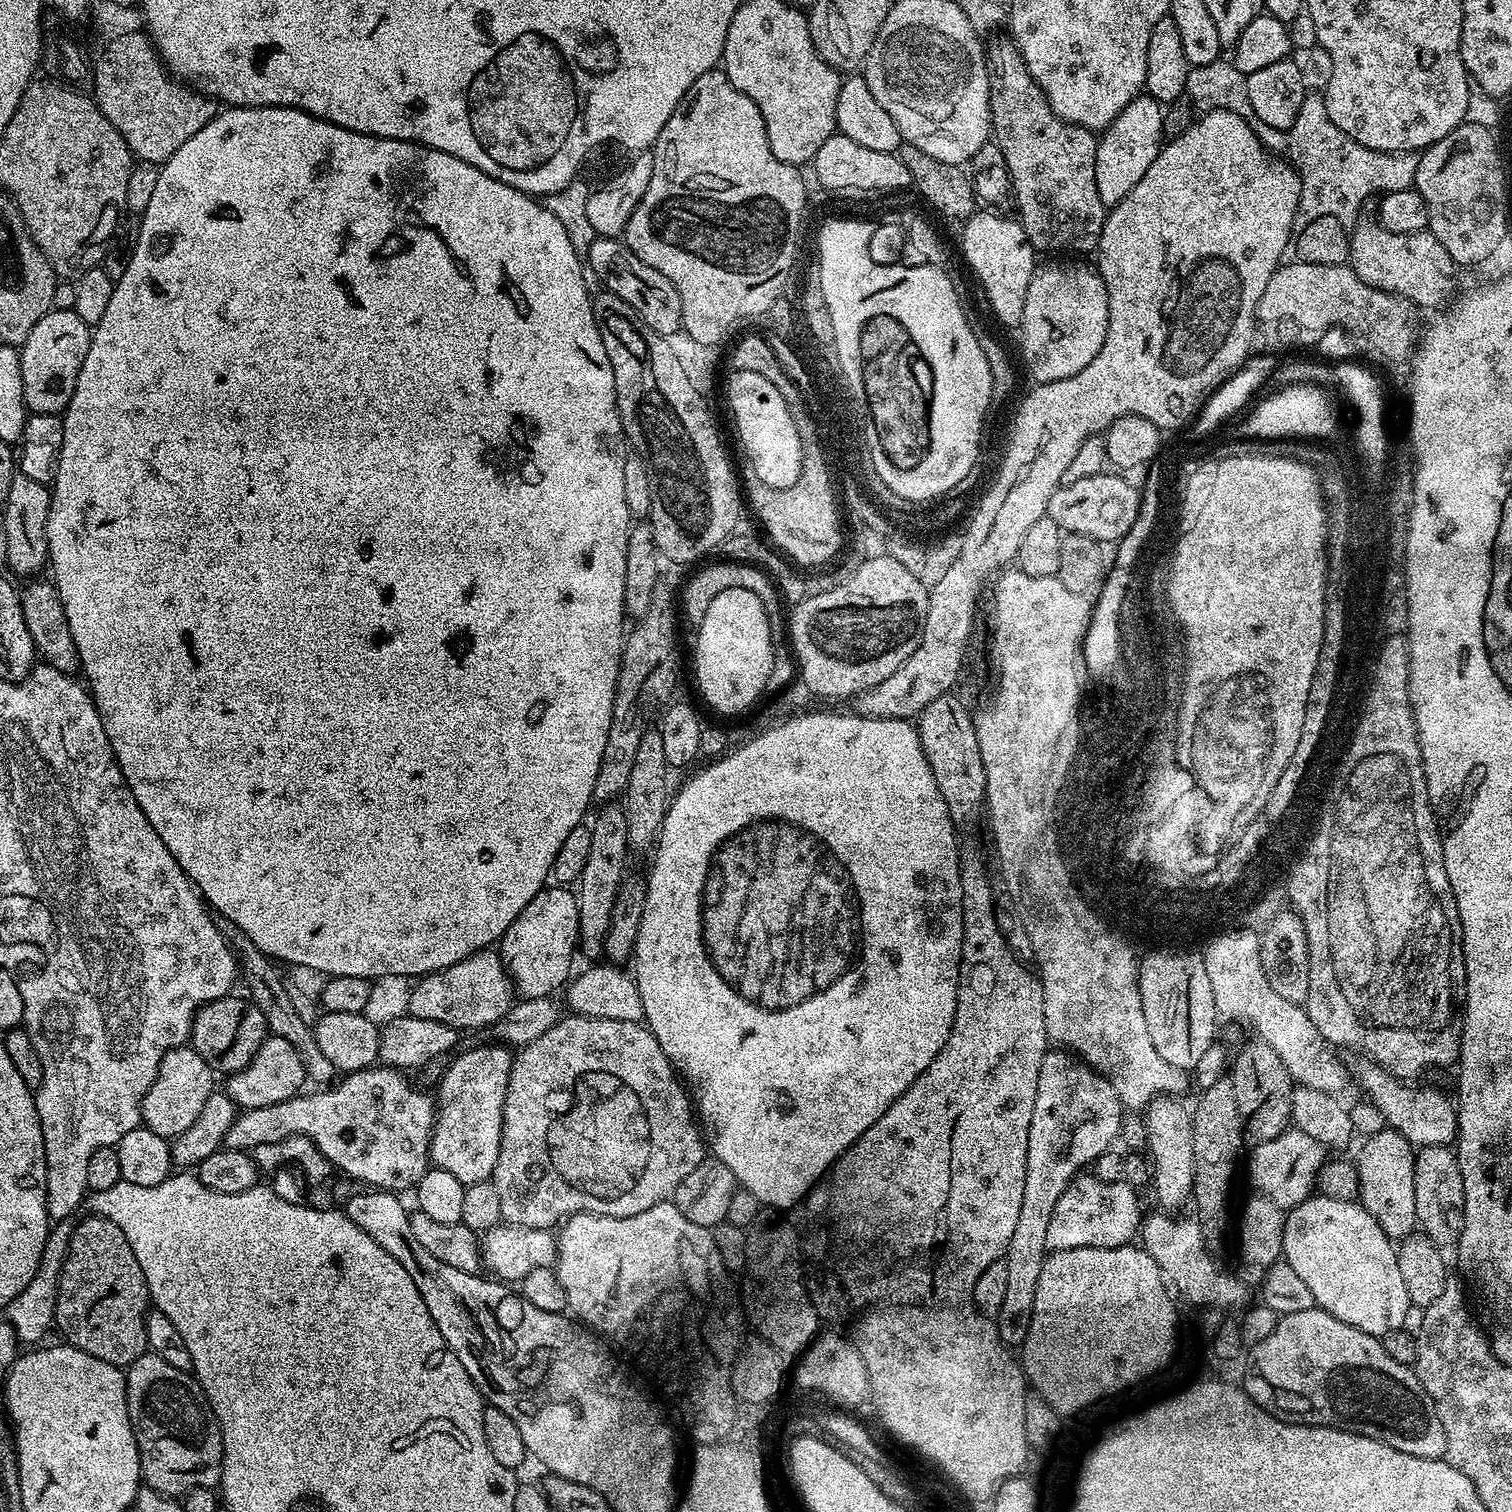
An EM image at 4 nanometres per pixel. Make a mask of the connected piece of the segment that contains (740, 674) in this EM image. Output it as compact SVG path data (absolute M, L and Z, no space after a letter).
M727 588L722 590L718 595L709 602L704 611L704 617L698 621L696 632L696 653L692 656L692 668L696 671L696 684L700 687L700 696L716 712L725 712L726 715L732 716L735 712L744 712L756 699L759 698L760 692L766 689L766 678L770 678L770 666L774 662L772 653L772 639L770 638L770 622L766 622L766 610L762 606L762 598L745 588Z

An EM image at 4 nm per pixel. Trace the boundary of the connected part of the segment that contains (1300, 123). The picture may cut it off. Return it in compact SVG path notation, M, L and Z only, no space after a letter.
M1309 91L1305 95L1302 110L1298 110L1298 118L1292 123L1291 128L1287 129L1286 136L1289 136L1289 154L1287 153L1287 155L1300 174L1300 185L1302 186L1302 194L1296 211L1295 227L1297 229L1305 228L1307 224L1314 222L1314 218L1322 218L1323 216L1333 216L1345 222L1356 222L1362 216L1360 207L1375 192L1387 194L1398 190L1406 190L1415 185L1417 153L1379 152L1354 142L1354 138L1350 138L1345 132L1338 130L1338 126L1334 126L1334 122L1330 122L1330 118L1326 114L1324 97L1319 91Z

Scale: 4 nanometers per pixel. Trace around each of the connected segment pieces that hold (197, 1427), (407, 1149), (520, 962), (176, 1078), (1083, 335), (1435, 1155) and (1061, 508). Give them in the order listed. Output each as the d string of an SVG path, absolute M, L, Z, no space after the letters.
M145 1354L127 1365L124 1381L143 1483L173 1498L183 1497L192 1488L215 1489L224 1469L224 1447L216 1417L195 1375L170 1366L170 1362L162 1362L162 1358Z
M387 1066L359 1068L357 1072L337 1079L334 1086L312 1090L316 1092L305 1091L274 1106L243 1109L230 1130L226 1130L223 1147L248 1152L261 1148L263 1144L273 1144L284 1136L305 1136L314 1142L314 1146L318 1146L333 1169L341 1168L350 1179L361 1180L364 1183L361 1185L376 1190L411 1189L430 1167L428 1138L432 1135L434 1100L429 1093L427 1096L422 1089L415 1088L404 1076L407 1075L401 1069Z
M545 886L538 894L534 894L534 898L530 898L522 914L518 914L514 922L510 922L510 926L498 941L498 951L500 961L504 963L504 971L508 973L515 991L519 995L521 992L521 997L535 998L555 993L556 986L569 977L568 967L572 964L572 950L576 950L578 946L577 918L578 902L575 891L568 886Z
M173 1046L160 1057L160 1065L156 1068L156 1076L152 1084L140 1099L140 1119L143 1127L154 1130L154 1134L171 1138L182 1134L182 1130L190 1130L198 1118L206 1098L214 1091L212 1085L213 1069L200 1057L191 1046Z
M1072 258L1055 260L1058 261L1039 263L1031 276L1023 322L1018 330L1024 364L1036 382L1070 378L1078 374L1078 370L1082 370L1082 366L1086 366L1086 362L1090 362L1102 348L1109 322L1109 298L1099 271L1091 265L1088 267L1082 262L1074 262Z
M1426 1146L1416 1152L1414 1162L1414 1206L1419 1231L1440 1250L1451 1249L1464 1228L1464 1187L1458 1158L1448 1146Z
M1103 472L1053 488L1045 515L1063 531L1090 534L1107 544L1118 542L1135 522L1142 496L1139 489L1118 476L1119 473L1112 473Z

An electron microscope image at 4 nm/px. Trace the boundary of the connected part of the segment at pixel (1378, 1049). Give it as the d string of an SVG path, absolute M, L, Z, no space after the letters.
M1390 638L1381 643L1378 649L1380 653L1376 656L1376 669L1370 674L1370 681L1377 687L1372 688L1372 700L1368 700L1368 712L1364 712L1364 724L1360 724L1360 732L1356 732L1356 744L1352 744L1352 752L1348 752L1348 760L1344 760L1344 768L1340 768L1340 784L1336 784L1334 802L1337 805L1337 816L1333 837L1335 863L1332 868L1331 909L1326 913L1328 920L1326 938L1332 942L1330 949L1332 956L1336 956L1336 976L1340 976L1340 984L1344 984L1344 996L1348 996L1348 1004L1352 1004L1352 1008L1356 1008L1356 1016L1360 1016L1360 1024L1352 1024L1352 1028L1360 1028L1360 1032L1352 1032L1352 1040L1356 1040L1356 1050L1361 1053L1369 1052L1372 1055L1369 1057L1380 1067L1385 1068L1391 1076L1408 1078L1404 1076L1416 1076L1423 1068L1440 1068L1443 1064L1455 1065L1460 1059L1462 1012L1458 1007L1458 986L1464 982L1464 951L1456 899L1450 890L1450 878L1446 878L1442 833L1428 801L1424 763L1420 743L1416 737L1412 703L1408 700L1407 645Z

